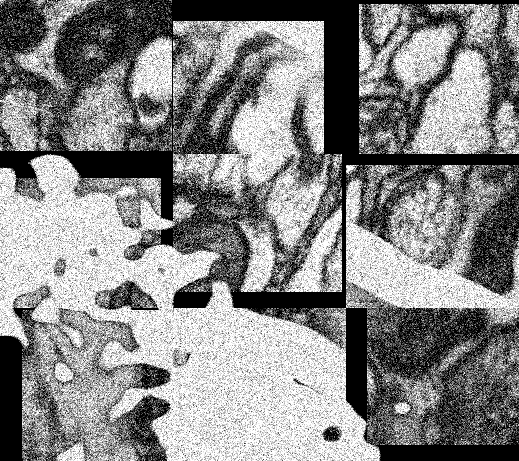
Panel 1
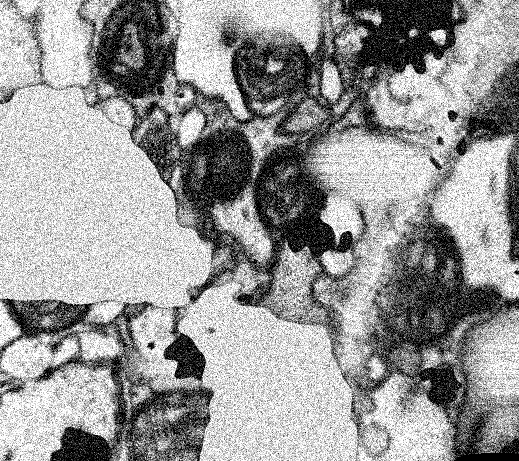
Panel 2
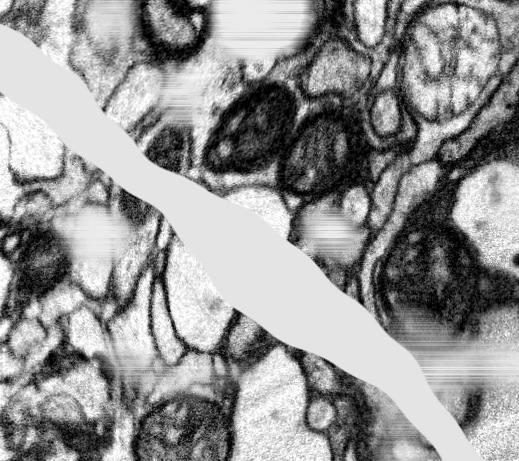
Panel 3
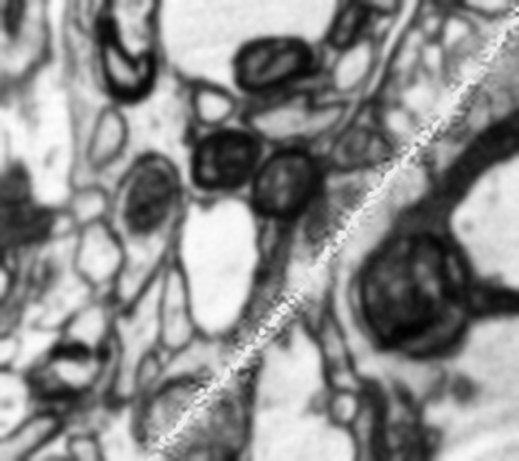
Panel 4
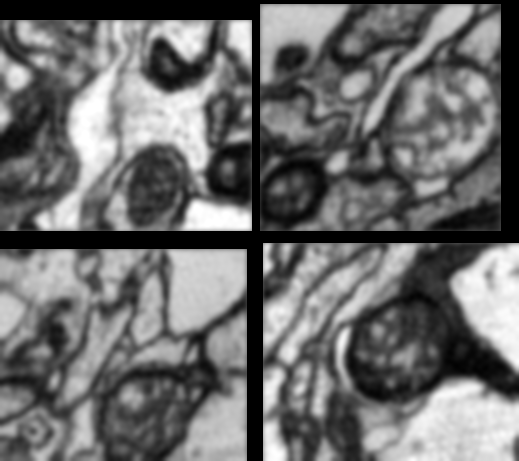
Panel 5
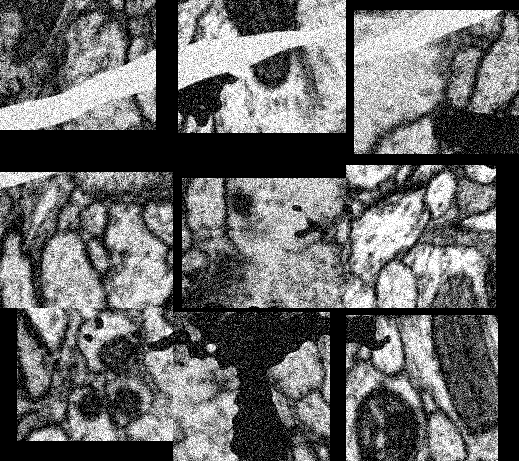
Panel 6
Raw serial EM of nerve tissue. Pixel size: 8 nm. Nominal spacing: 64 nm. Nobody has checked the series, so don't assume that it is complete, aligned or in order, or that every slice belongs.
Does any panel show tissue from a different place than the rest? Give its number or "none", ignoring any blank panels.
6

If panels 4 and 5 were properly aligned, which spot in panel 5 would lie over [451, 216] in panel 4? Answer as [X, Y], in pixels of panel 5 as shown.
[447, 277]

